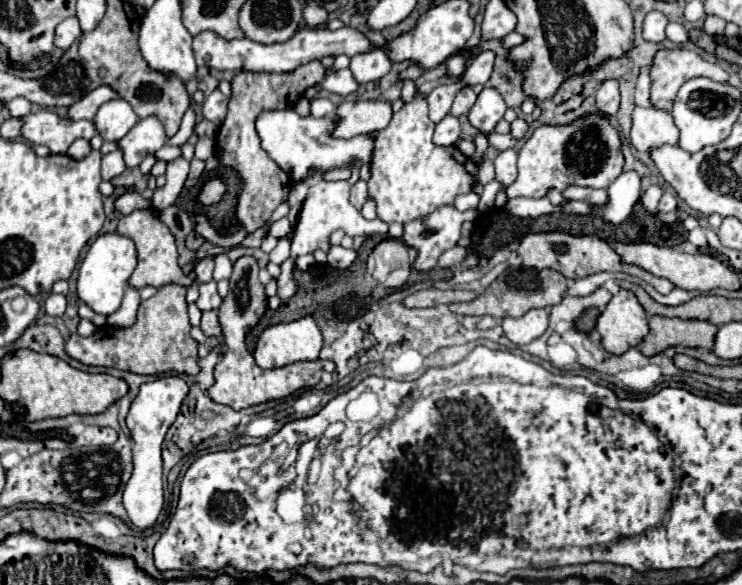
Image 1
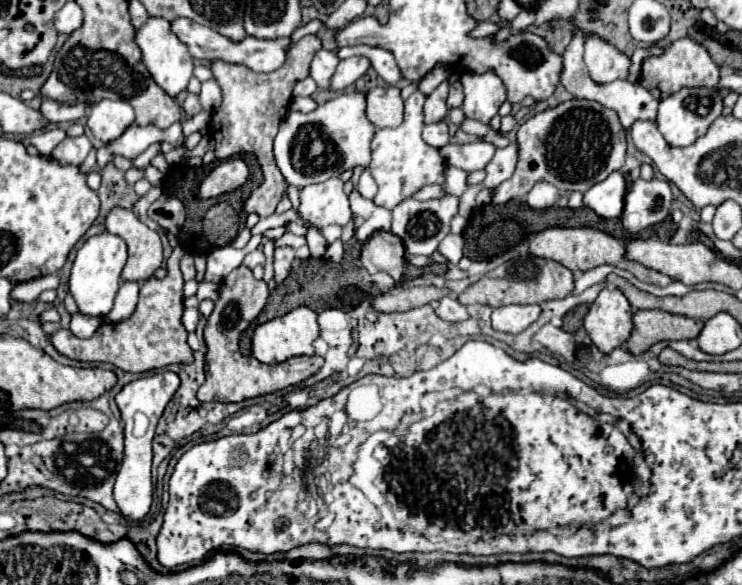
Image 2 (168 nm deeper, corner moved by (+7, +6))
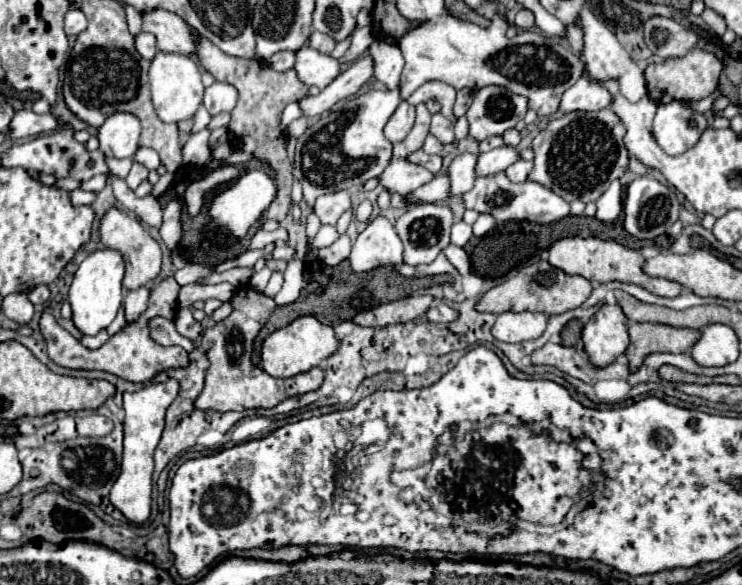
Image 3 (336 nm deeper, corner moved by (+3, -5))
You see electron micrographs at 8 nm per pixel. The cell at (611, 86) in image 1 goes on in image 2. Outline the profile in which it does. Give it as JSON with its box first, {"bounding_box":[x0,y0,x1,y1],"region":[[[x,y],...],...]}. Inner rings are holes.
{"bounding_box":[585,36,629,84],"region":[[[591,36],[585,42],[585,64],[591,80],[597,84],[609,84],[617,78],[627,78],[629,70],[629,58],[597,36]]]}

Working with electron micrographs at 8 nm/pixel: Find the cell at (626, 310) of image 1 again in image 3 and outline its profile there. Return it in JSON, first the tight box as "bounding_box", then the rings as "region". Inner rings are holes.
{"bounding_box":[581,303,629,367],"region":[[[617,303],[601,305],[601,309],[583,327],[581,341],[595,367],[607,367],[623,355],[629,345],[629,333],[621,307],[617,307]]]}

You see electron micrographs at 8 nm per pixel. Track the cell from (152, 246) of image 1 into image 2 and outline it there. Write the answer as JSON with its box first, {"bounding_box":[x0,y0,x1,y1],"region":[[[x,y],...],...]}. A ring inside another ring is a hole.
{"bounding_box":[105,208,163,282],"region":[[[113,208],[105,220],[107,232],[121,236],[129,246],[123,280],[145,282],[163,264],[163,244],[157,230],[145,226],[131,210]]]}

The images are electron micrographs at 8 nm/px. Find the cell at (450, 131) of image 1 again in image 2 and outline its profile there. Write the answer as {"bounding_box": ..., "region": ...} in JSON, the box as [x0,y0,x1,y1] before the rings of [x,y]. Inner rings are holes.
{"bounding_box":[423,120,449,148],"region":[[[441,120],[441,122],[433,122],[433,124],[427,124],[423,128],[423,140],[429,144],[429,146],[435,146],[435,148],[443,148],[449,144],[449,128],[447,128],[447,122]]]}

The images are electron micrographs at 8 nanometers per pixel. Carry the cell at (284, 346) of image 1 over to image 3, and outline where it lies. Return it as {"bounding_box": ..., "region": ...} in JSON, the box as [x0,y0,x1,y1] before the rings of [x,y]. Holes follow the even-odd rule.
{"bounding_box":[261,315,339,377],"region":[[[311,315],[299,317],[293,323],[285,325],[283,329],[271,333],[265,343],[263,343],[263,351],[261,351],[261,359],[263,359],[263,369],[271,375],[271,377],[295,377],[299,373],[305,373],[313,367],[317,367],[323,359],[327,359],[329,355],[333,355],[339,349],[339,339],[335,337],[333,327],[323,325],[321,321],[317,321]]]}

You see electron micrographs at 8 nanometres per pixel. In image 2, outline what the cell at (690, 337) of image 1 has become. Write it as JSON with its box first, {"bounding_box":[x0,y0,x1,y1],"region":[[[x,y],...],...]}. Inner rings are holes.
{"bounding_box":[627,310,703,354],"region":[[[639,310],[633,314],[633,332],[627,340],[631,354],[641,354],[661,340],[691,340],[703,330],[703,322],[661,310]]]}

